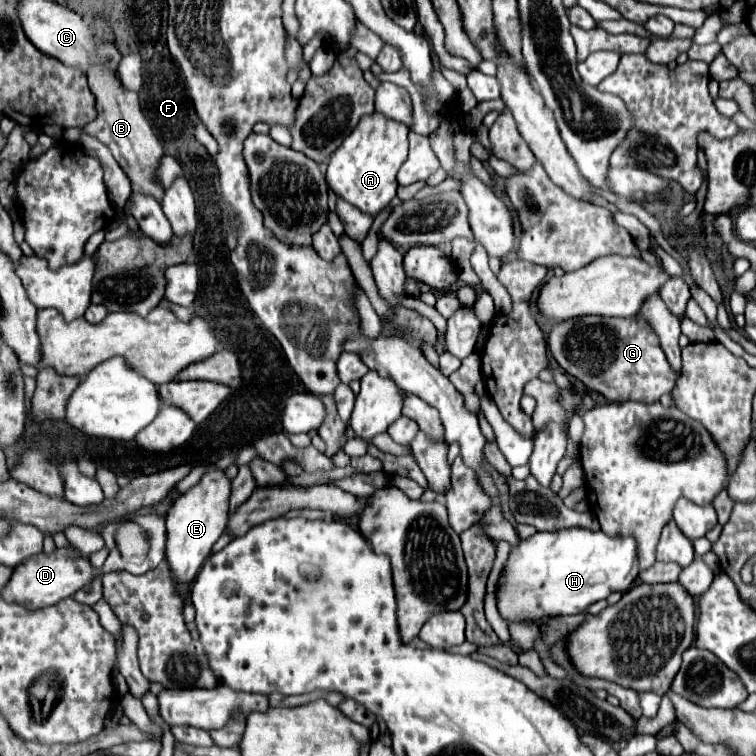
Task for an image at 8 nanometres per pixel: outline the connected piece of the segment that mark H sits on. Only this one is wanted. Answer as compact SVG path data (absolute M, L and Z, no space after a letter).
M574 527L554 533L536 533L530 539L520 541L520 547L512 547L506 567L508 575L498 579L498 609L502 619L540 619L540 615L576 615L614 591L628 591L632 581L638 577L638 555L634 551L632 535L610 537L602 531Z

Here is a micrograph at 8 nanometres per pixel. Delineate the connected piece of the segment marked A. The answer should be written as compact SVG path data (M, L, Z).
M372 113L368 119L360 119L356 131L352 131L352 135L348 135L348 139L344 139L344 143L332 153L326 171L328 187L338 199L358 207L362 213L376 215L396 197L396 173L406 157L408 127L404 127L404 123L386 119L380 113Z

